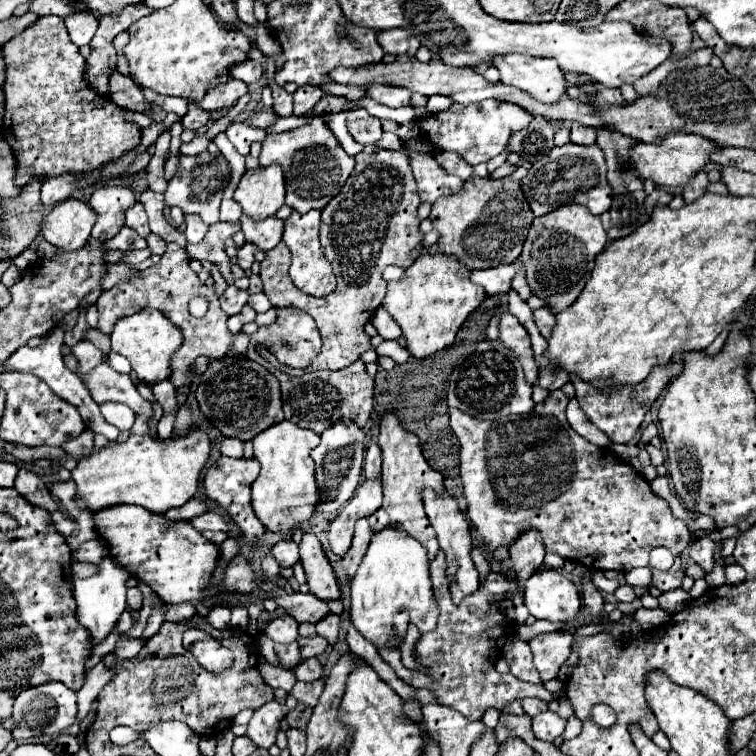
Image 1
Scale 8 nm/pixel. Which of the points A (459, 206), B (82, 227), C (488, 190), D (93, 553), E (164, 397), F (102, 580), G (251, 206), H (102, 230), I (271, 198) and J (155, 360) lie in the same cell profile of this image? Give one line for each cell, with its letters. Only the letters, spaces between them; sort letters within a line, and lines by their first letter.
A C
B
D
E
F
G I
H
J

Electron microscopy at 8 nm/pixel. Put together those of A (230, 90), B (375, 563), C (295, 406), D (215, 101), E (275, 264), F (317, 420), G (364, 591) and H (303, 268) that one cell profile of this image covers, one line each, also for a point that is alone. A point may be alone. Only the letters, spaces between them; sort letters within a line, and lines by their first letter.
A D
B G
C F
E
H

